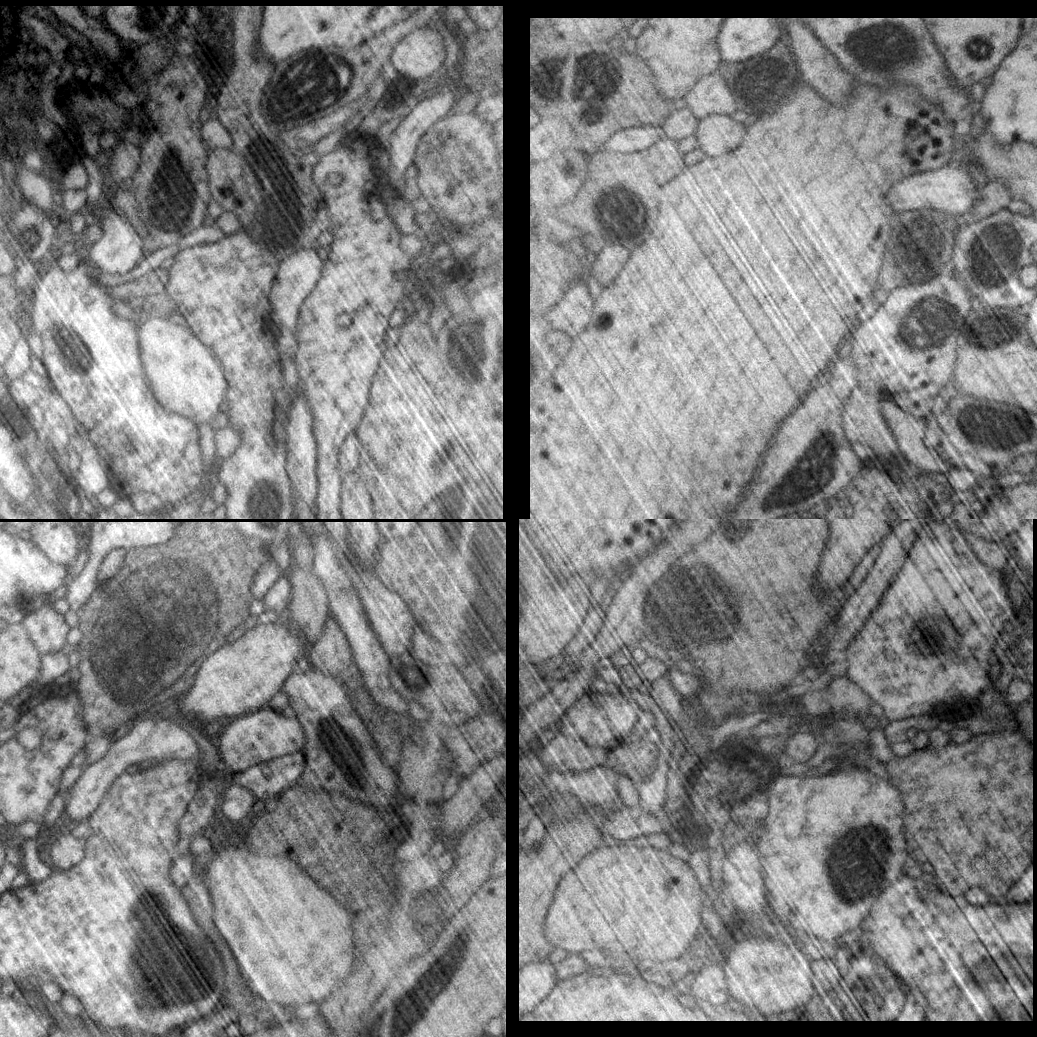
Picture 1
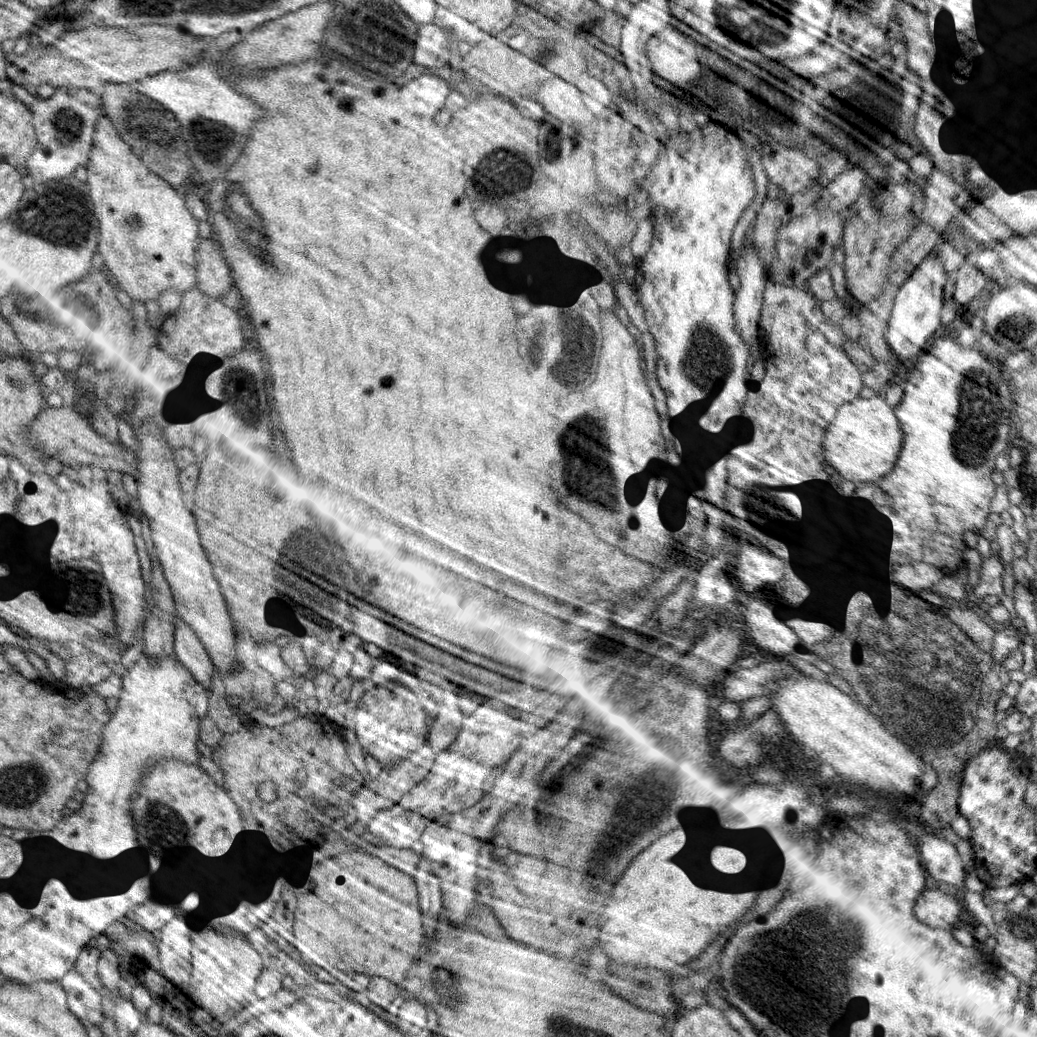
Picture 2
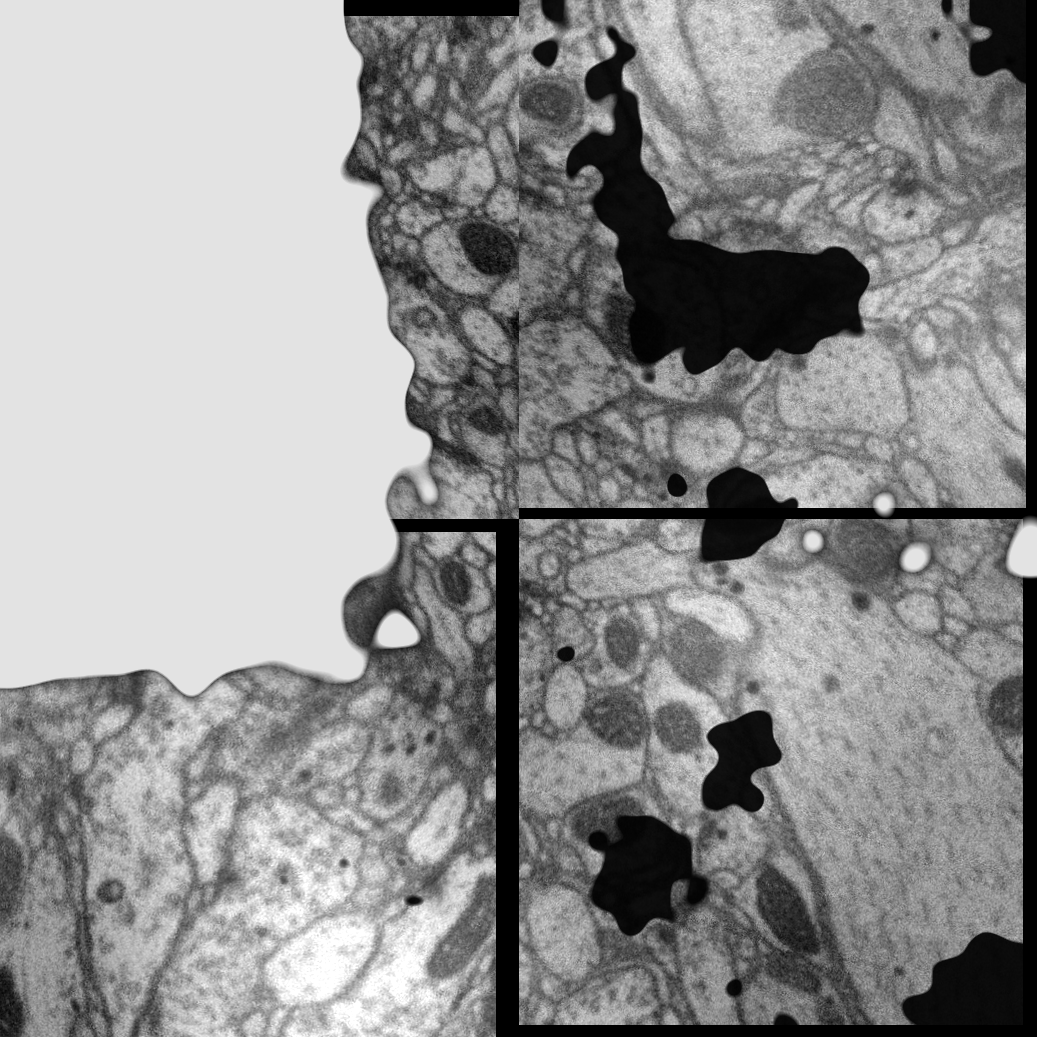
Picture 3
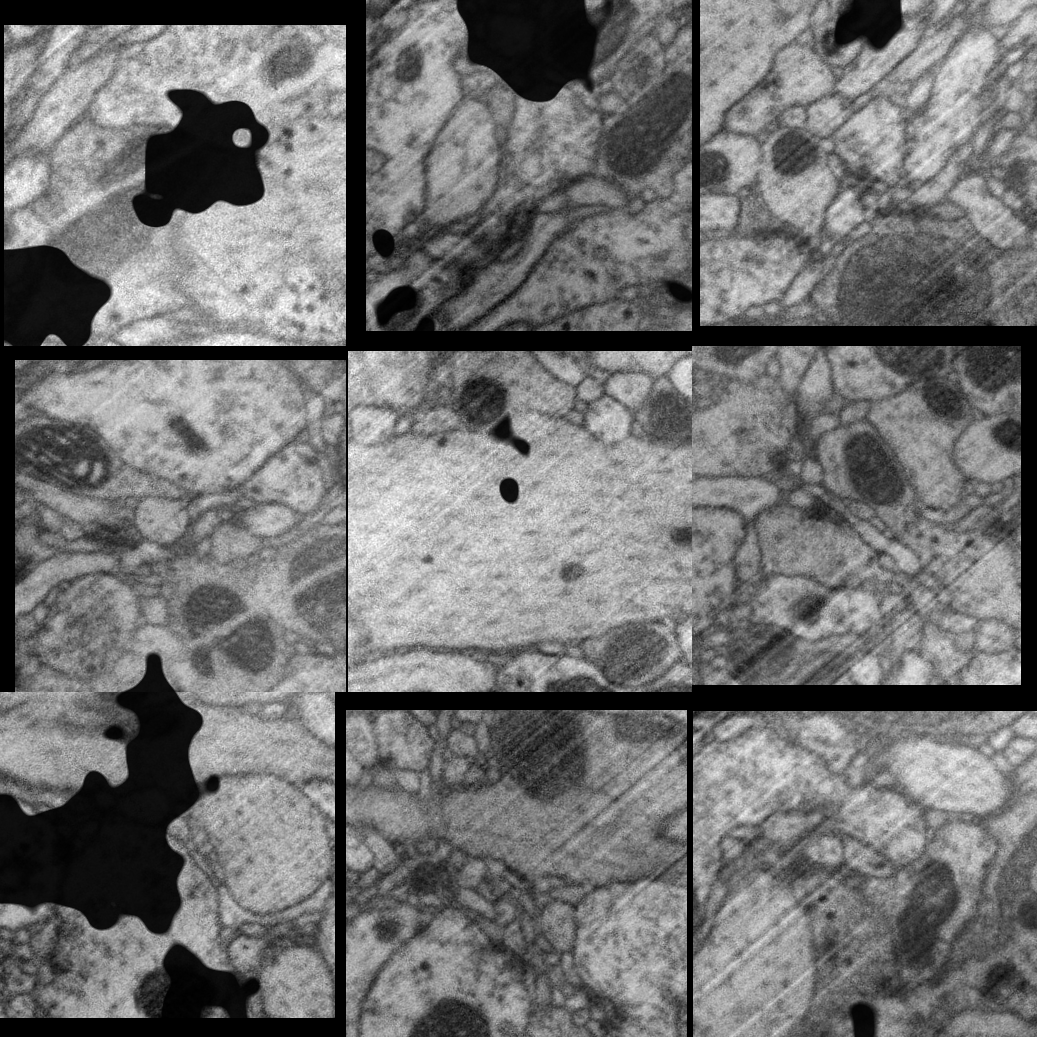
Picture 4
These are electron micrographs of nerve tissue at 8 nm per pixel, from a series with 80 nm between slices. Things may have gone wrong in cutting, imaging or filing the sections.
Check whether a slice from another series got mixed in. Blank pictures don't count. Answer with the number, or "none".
none

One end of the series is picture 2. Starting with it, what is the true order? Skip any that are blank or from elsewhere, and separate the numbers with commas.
2, 3, 1, 4

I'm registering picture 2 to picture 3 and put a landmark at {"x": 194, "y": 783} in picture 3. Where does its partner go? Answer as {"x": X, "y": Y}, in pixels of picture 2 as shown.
{"x": 729, "y": 279}

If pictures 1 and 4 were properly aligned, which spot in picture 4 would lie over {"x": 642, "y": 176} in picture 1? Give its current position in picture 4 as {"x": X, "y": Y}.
{"x": 528, "y": 390}

